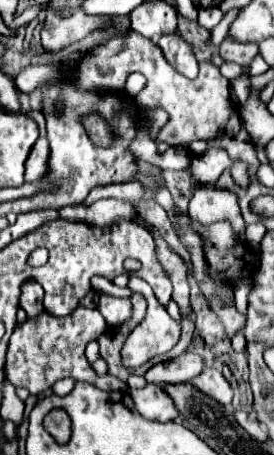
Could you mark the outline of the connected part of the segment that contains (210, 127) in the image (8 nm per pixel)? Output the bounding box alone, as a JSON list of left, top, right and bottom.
[73,29,237,155]

